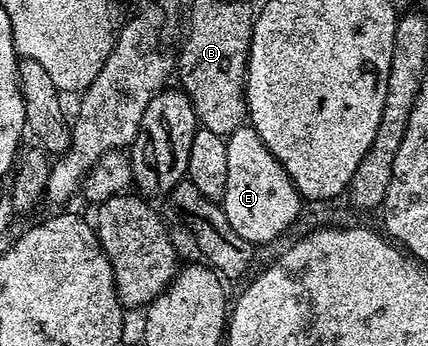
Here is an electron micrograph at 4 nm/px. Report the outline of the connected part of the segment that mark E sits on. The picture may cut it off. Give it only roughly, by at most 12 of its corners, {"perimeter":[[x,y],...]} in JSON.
{"perimeter":[[250,126],[226,137],[230,226],[254,246],[302,197]]}

